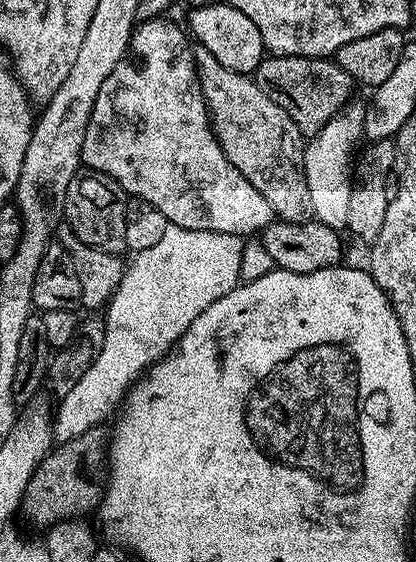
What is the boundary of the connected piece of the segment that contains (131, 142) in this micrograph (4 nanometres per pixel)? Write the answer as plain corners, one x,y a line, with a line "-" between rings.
148,18
137,23
130,41
130,52
132,56
136,55
140,59
140,64
122,62
110,74
110,78
106,78
106,82
102,82
102,90
98,90
98,98
94,98
94,108
90,114
90,120
84,128
82,154
80,155
83,167
94,172
104,172
110,178
114,178
114,182
118,182
118,186
122,186
124,193
129,197
150,202
150,206
154,206
154,210
159,210
168,223
174,226
182,226
186,230
214,230
222,234
234,234
241,238
251,237
248,236
251,232
263,233
264,229
274,220
270,202
266,202
266,198
262,198
262,194
258,194
258,190
254,190
254,186
250,186
250,182
246,182
240,177
238,170
226,158
222,146
217,142
216,136
212,132
212,126
208,122
208,106
204,103
200,84
196,80
196,62
192,59
189,45
184,45
186,32
183,27
181,28
176,24
171,24
168,18

